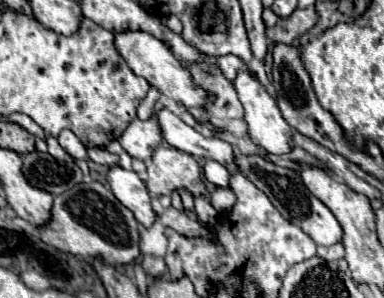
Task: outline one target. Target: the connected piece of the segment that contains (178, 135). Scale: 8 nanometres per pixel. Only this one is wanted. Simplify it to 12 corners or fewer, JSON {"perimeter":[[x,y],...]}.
{"perimeter":[[170,110],[158,112],[164,140],[238,172],[236,148],[206,138]]}

